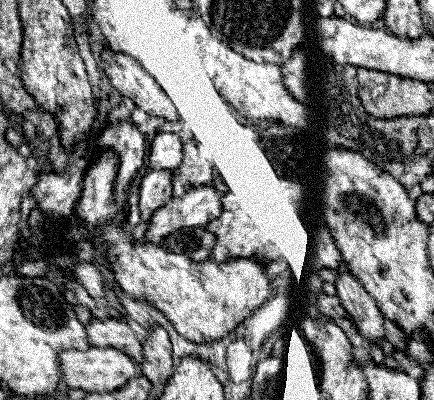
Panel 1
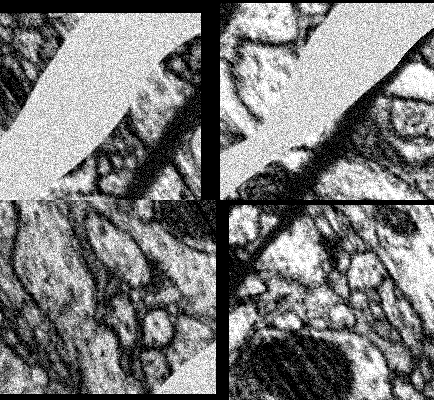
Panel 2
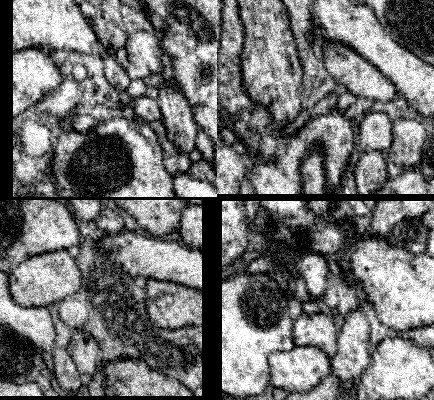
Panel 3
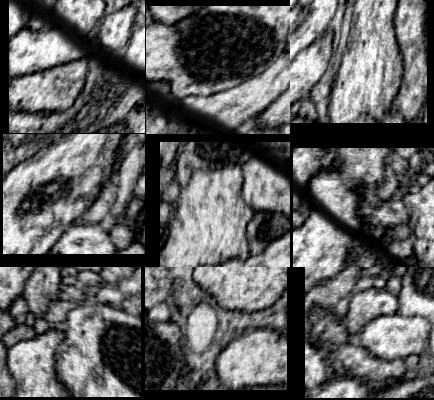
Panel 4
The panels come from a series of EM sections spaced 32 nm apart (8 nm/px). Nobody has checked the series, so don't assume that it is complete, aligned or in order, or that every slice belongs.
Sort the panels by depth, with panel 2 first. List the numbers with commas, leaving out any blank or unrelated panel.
2, 4, 1, 3

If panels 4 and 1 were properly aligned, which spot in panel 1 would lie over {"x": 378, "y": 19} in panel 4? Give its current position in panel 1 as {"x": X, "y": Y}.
{"x": 40, "y": 26}

